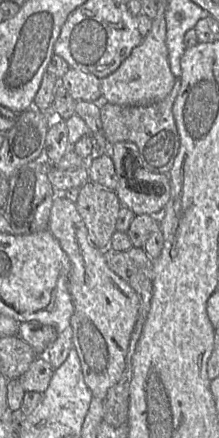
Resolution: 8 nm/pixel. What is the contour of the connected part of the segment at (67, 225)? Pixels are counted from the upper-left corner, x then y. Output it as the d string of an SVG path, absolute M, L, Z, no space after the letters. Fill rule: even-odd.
M61 193L52 203L48 230L58 240L71 263L68 287L74 306L70 320L73 348L79 356L87 387L93 397L104 400L125 368L125 356L138 317L139 299L135 291L109 268L103 251L90 243L76 204Z

